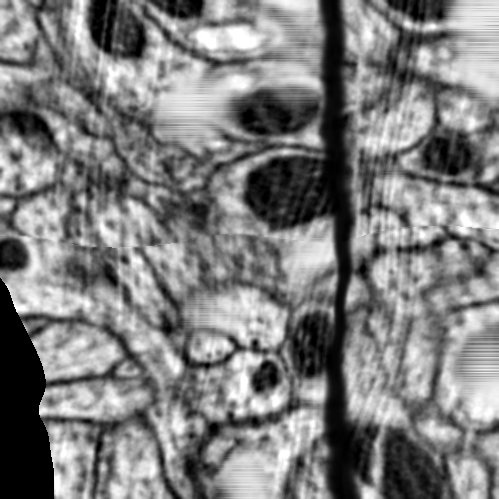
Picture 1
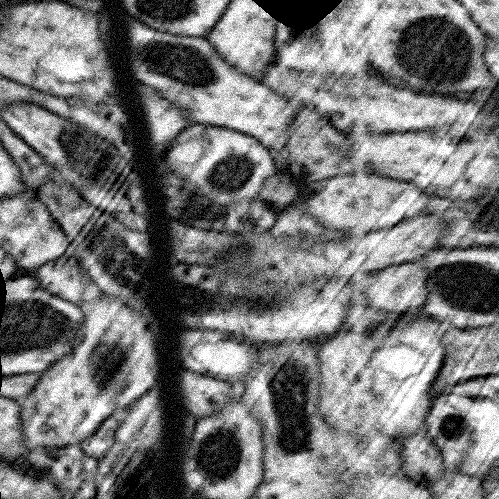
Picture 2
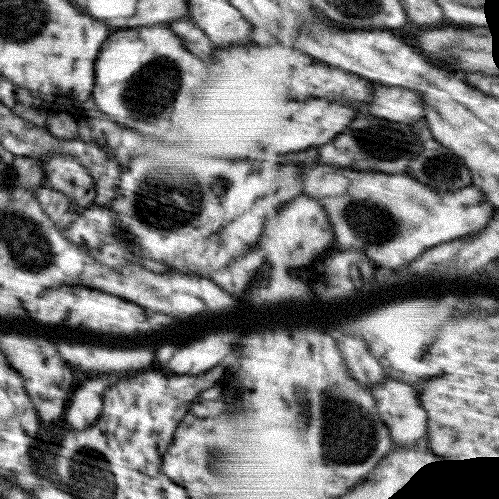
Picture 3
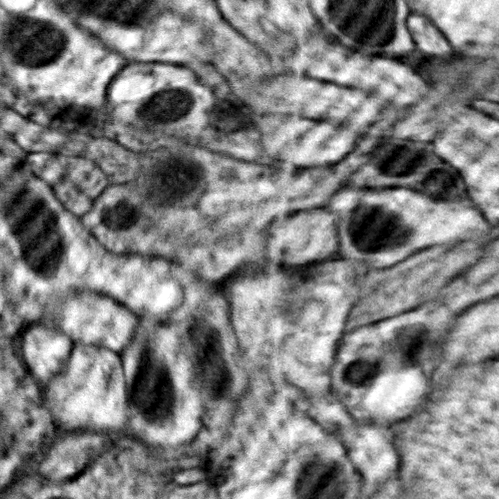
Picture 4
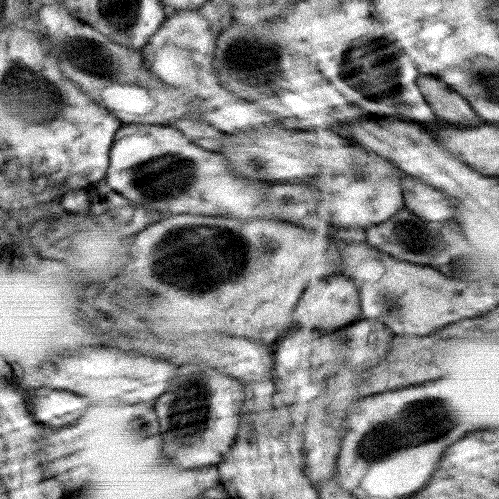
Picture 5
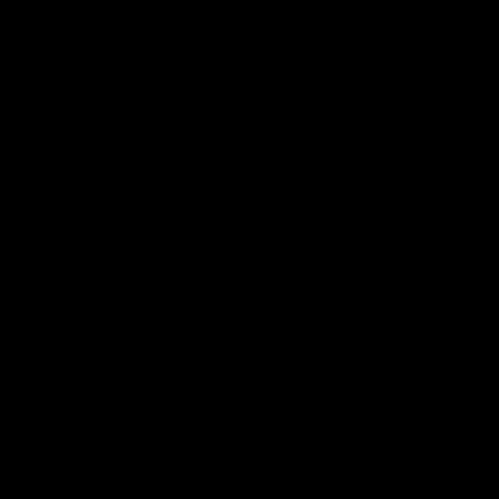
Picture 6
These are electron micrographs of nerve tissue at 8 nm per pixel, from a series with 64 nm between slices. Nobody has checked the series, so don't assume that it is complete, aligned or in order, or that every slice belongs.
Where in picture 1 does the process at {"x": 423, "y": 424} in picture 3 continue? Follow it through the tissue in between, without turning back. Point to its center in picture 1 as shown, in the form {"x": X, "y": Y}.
{"x": 471, "y": 484}

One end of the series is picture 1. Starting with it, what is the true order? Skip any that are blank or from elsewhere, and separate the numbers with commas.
1, 5, 3, 4, 2

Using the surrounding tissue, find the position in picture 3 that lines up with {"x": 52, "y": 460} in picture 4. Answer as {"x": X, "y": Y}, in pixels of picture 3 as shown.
{"x": 73, "y": 403}

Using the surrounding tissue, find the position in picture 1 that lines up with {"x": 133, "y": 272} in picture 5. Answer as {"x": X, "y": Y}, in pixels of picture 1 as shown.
{"x": 230, "y": 197}

